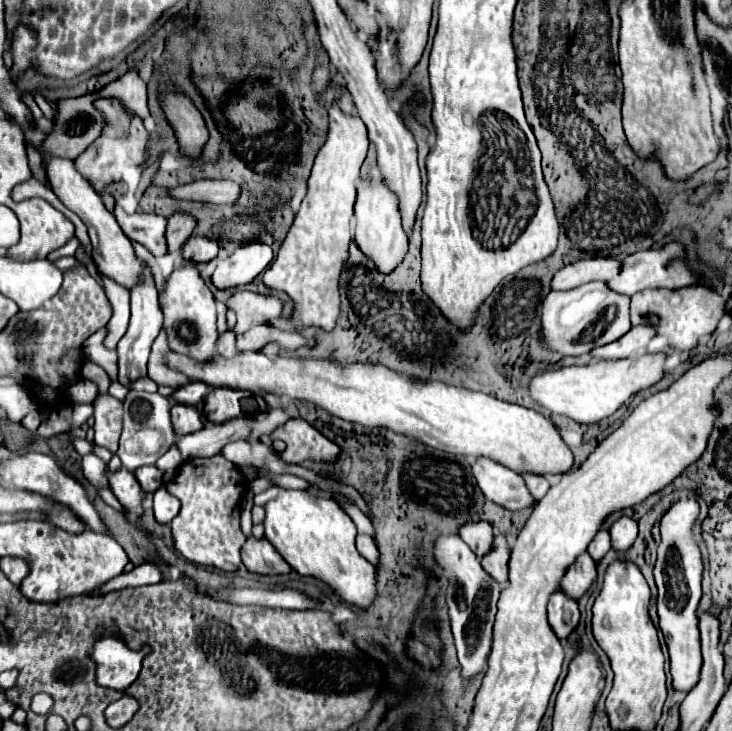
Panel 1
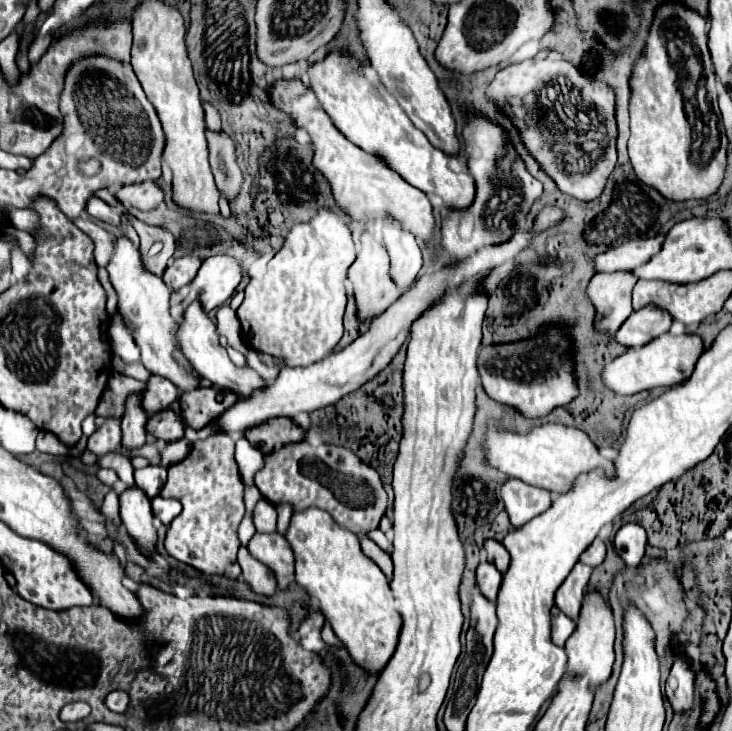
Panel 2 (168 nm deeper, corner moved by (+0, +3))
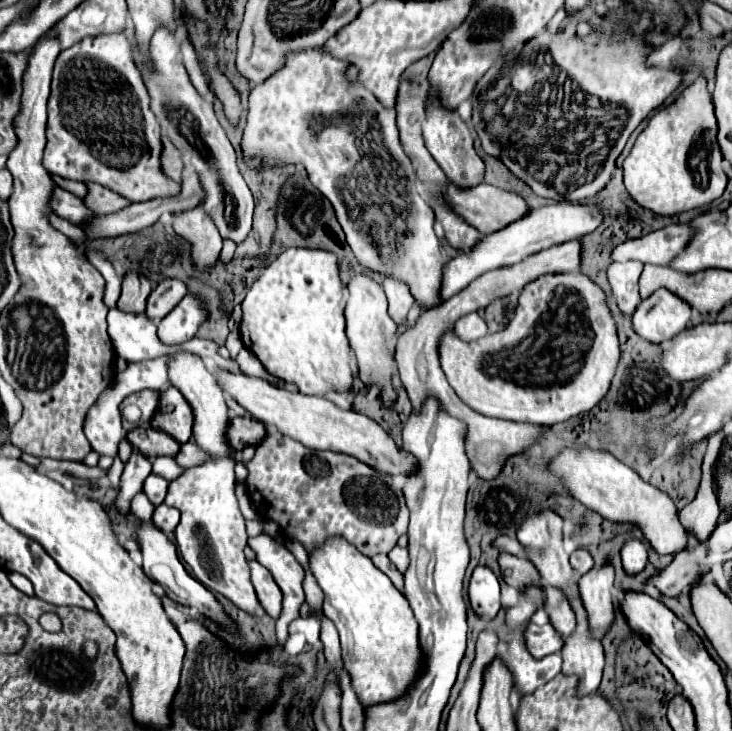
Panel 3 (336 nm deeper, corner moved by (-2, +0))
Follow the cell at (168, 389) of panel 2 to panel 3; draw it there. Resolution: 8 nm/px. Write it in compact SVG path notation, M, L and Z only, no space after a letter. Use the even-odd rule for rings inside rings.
M143 390L143 392L137 392L137 394L127 396L121 402L121 406L119 406L121 418L123 418L123 408L129 406L129 404L135 404L141 410L141 418L137 422L129 422L129 420L123 418L123 428L125 430L131 430L131 428L137 428L141 424L147 424L151 420L151 416L155 414L155 410L157 410L157 402L159 402L159 392L153 392L153 390Z

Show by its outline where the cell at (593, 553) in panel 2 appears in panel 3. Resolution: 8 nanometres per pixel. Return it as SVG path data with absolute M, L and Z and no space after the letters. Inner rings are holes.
M579 548L579 550L575 550L575 552L571 554L571 566L573 566L573 570L575 570L579 576L583 576L583 574L587 574L587 572L593 568L593 558L591 558L591 554L589 554L587 550Z

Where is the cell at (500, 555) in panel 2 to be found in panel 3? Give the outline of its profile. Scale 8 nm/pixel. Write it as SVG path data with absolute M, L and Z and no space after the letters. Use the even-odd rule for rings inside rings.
M503 554L503 556L499 556L499 566L501 566L503 580L517 590L523 590L523 586L527 586L527 582L541 582L537 568L527 558Z

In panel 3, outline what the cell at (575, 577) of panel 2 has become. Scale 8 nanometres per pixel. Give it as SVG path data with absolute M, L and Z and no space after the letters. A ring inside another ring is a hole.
M547 586L547 602L543 602L543 608L551 620L551 626L563 634L563 638L571 636L575 632L575 612L569 606L569 600L561 594L561 590Z

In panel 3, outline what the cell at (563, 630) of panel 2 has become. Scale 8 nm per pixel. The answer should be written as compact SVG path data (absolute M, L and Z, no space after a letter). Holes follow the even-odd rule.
M533 622L527 624L527 650L531 650L533 658L543 658L555 652L561 652L563 638L553 630L551 624L537 626Z

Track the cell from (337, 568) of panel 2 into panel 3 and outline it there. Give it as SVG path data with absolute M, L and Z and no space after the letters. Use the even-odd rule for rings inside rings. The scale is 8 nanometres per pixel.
M341 536L329 538L317 548L309 556L309 566L325 592L323 612L339 630L343 666L351 674L351 686L355 686L363 710L399 698L411 686L411 678L415 678L415 670L419 668L419 624L407 598L369 558Z

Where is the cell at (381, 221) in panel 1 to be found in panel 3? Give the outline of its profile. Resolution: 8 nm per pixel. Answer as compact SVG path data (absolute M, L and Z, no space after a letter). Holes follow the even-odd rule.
M365 270L355 274L347 286L347 338L349 346L355 354L357 366L359 366L359 376L367 386L375 386L379 394L383 394L383 406L395 406L395 386L393 378L397 376L395 360L391 350L395 350L395 322L391 320L387 312L387 296L383 288L369 276Z

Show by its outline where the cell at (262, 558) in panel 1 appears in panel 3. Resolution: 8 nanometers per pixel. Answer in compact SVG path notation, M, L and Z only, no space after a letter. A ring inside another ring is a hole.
M257 560L249 562L249 568L251 568L251 582L255 586L261 606L265 608L265 612L269 616L273 616L277 620L279 610L281 610L281 602L283 602L283 594L281 594L279 586L275 584L273 576L265 570L265 566L261 566Z

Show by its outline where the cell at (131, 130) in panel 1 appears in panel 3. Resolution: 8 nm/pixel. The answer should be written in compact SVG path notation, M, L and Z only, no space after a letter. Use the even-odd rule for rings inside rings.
M99 34L99 38L83 38L75 46L63 50L53 68L51 96L47 102L47 146L43 166L51 174L71 180L91 180L133 202L147 202L163 196L177 196L179 184L169 180L159 164L161 128L149 108L149 94L139 70L131 60L131 44L125 34Z

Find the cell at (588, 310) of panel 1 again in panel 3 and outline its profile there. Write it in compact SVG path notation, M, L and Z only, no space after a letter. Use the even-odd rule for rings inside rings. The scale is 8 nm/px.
M613 262L607 270L617 306L625 314L633 314L639 306L639 276L643 272L641 262Z

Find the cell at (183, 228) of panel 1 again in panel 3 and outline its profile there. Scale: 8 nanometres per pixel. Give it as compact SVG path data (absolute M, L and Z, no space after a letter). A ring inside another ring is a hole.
M129 272L123 278L123 286L121 286L121 296L117 300L119 310L127 312L127 314L139 314L145 312L145 302L151 294L151 282L143 276L139 276L137 272Z

